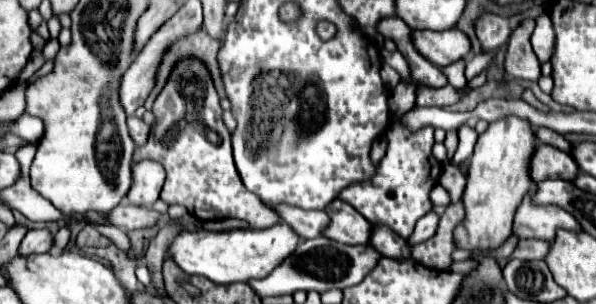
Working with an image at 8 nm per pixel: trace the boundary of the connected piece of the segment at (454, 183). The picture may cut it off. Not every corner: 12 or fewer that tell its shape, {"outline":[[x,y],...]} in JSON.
{"outline":[[445,164],[439,184],[459,202],[465,188],[465,176],[455,164]]}

